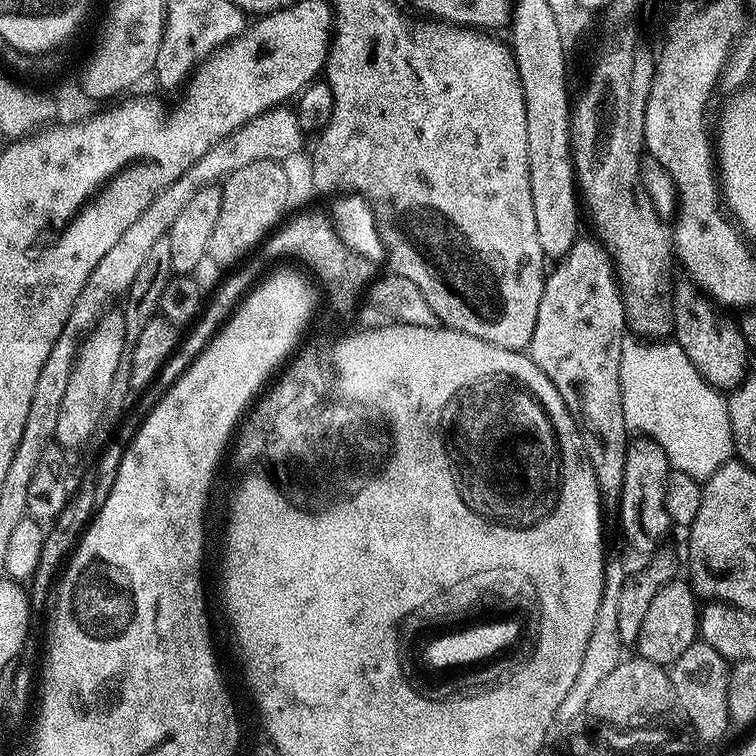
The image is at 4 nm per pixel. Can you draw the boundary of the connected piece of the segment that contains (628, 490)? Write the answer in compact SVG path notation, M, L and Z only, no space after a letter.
M640 434L629 439L626 450L626 471L622 473L623 494L620 499L620 522L624 526L624 534L628 544L638 555L649 557L657 549L664 531L670 528L668 511L666 510L666 482L670 465L666 458L666 450L651 436Z

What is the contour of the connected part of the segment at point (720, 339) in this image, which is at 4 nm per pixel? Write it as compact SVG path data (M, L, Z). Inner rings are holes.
M677 283L672 289L672 309L676 318L675 343L690 358L694 370L702 374L706 383L714 389L735 390L744 383L750 371L748 340L741 334L737 321L727 320L713 301L705 298L691 283Z

